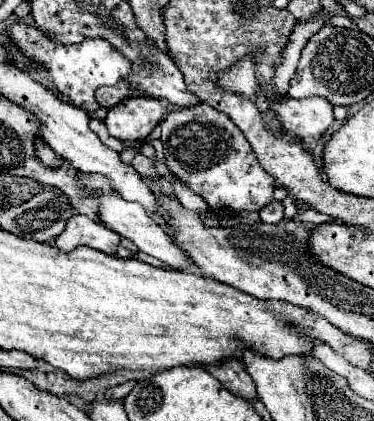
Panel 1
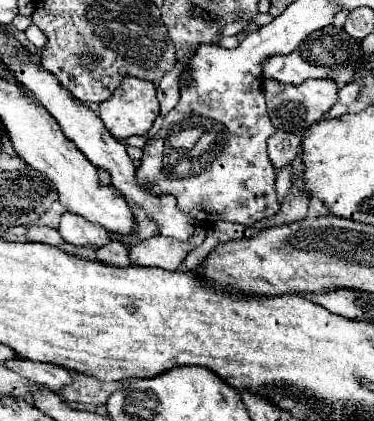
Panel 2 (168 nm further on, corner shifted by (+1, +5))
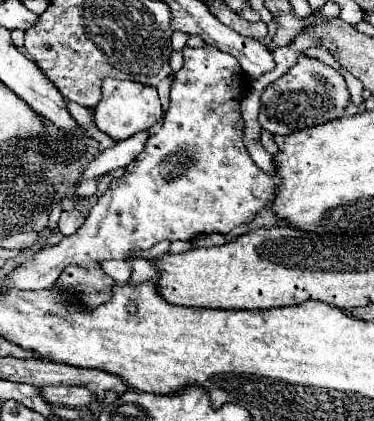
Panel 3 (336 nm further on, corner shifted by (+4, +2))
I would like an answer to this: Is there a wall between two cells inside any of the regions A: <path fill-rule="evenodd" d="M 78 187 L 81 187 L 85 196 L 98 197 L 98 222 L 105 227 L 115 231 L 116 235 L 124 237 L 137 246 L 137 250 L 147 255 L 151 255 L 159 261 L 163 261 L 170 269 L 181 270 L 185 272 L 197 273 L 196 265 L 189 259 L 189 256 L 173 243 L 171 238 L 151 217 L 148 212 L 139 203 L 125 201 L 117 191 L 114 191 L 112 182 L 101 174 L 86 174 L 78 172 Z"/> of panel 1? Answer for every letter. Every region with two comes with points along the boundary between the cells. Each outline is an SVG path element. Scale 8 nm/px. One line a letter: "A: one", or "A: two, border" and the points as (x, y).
A: one

